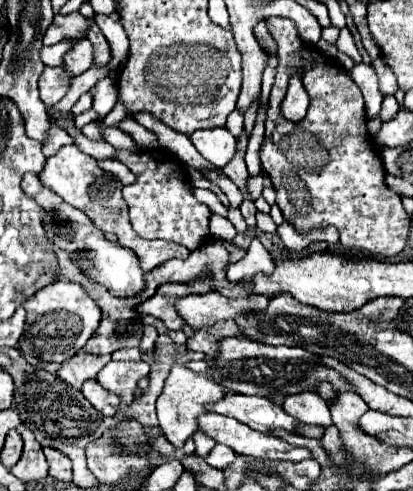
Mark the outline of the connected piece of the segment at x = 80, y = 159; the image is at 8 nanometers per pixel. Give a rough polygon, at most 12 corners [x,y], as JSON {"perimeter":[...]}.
{"perimeter":[[76,144],[46,160],[40,182],[116,234],[150,272],[188,258],[176,242],[140,238],[122,182]]}

